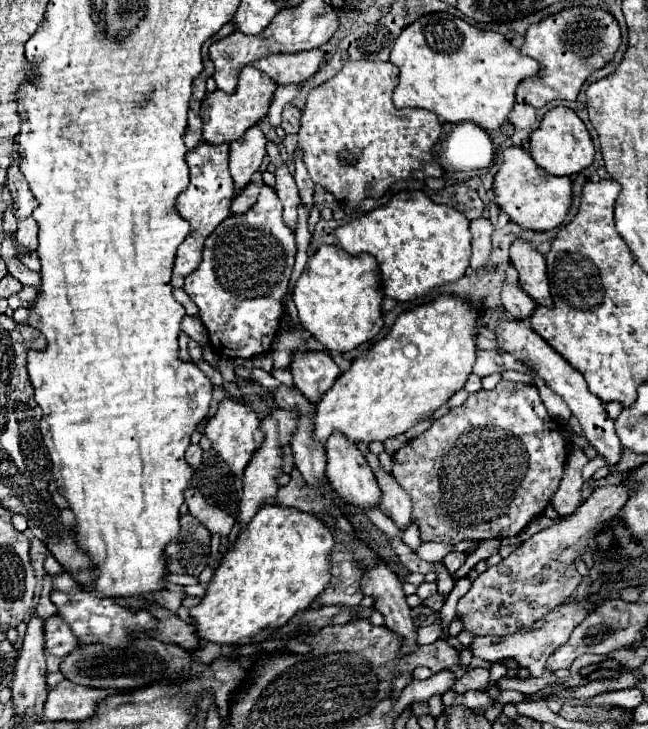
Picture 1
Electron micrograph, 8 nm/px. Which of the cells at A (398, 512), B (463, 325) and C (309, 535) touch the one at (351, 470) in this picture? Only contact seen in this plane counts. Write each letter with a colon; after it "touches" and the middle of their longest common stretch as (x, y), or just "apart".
A: touches (379, 489)
B: touches (343, 434)
C: apart

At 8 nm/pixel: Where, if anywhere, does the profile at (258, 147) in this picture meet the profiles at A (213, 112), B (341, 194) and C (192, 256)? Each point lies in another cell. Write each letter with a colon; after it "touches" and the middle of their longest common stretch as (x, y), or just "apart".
A: touches (243, 133)
B: apart
C: touches (229, 169)

